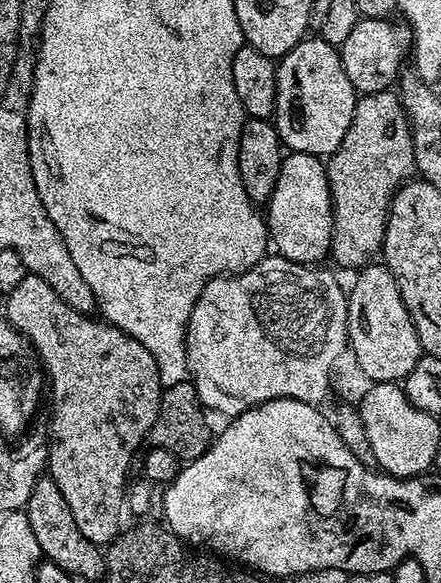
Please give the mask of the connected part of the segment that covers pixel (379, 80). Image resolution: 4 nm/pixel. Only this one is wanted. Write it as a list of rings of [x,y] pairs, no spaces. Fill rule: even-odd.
[[[362,17],[349,37],[339,46],[345,74],[348,75],[349,82],[353,83],[356,93],[367,95],[390,89],[400,75],[399,70],[409,42],[411,43],[410,31],[402,25],[397,26],[392,19]]]

